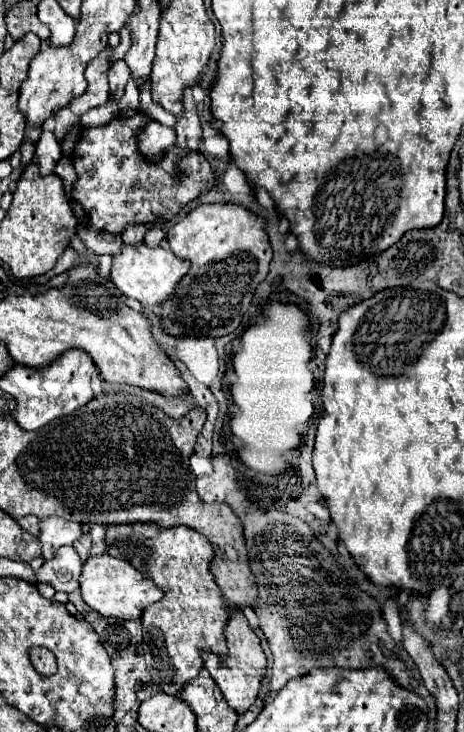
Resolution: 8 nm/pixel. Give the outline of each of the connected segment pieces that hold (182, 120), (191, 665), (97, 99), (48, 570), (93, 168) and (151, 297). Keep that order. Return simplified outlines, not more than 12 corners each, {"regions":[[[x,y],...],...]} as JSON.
{"regions":[[[191,89],[183,97],[189,99],[189,113],[177,117],[177,143],[189,151],[199,151],[201,125],[191,97]],[[111,525],[111,557],[165,591],[141,615],[147,669],[179,697],[227,657],[229,609],[195,529]],[[115,47],[103,49],[85,71],[87,91],[69,103],[75,115],[107,103]],[[71,545],[35,571],[55,591],[79,589],[81,559]],[[149,117],[85,129],[71,197],[117,235],[213,185],[201,153],[143,163]],[[123,245],[111,281],[143,305],[173,297],[191,263]]]}

